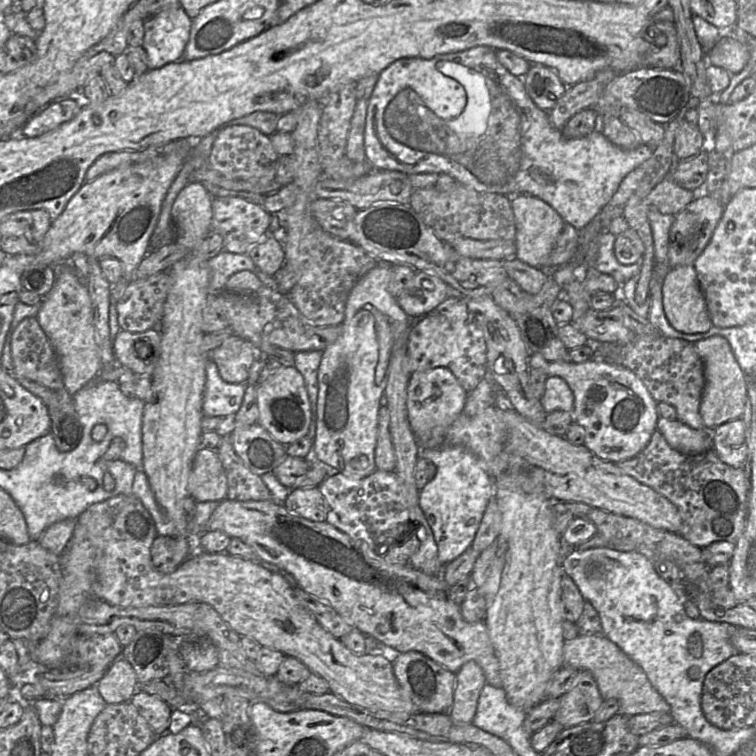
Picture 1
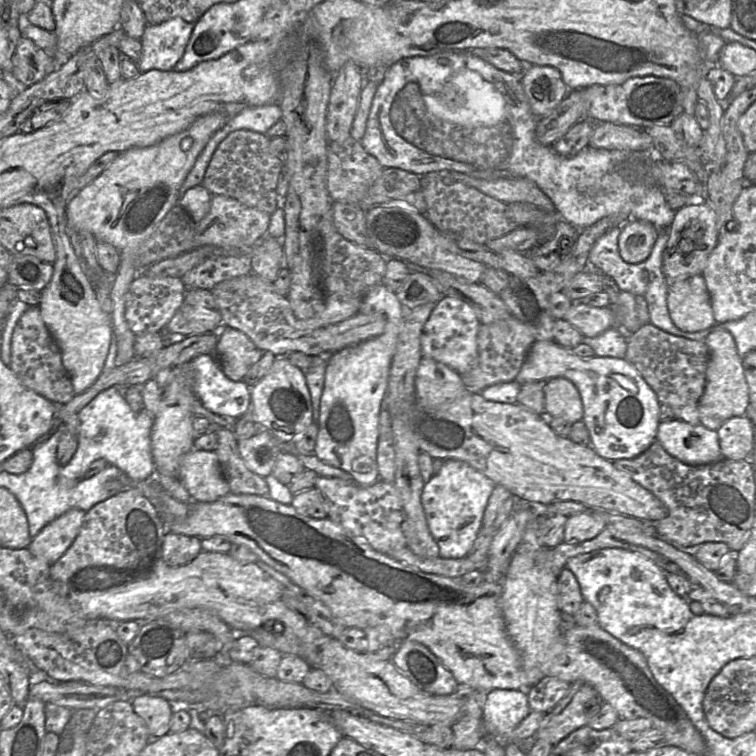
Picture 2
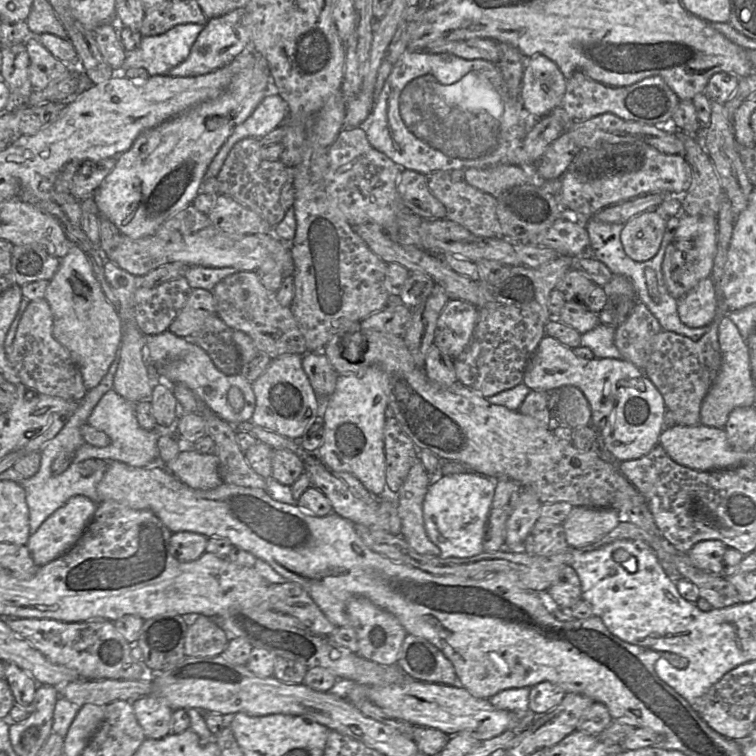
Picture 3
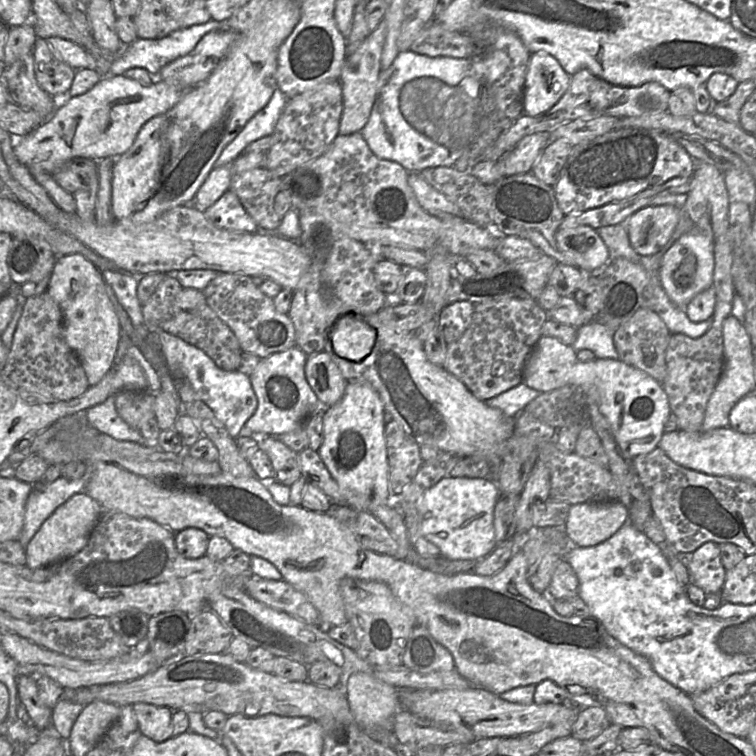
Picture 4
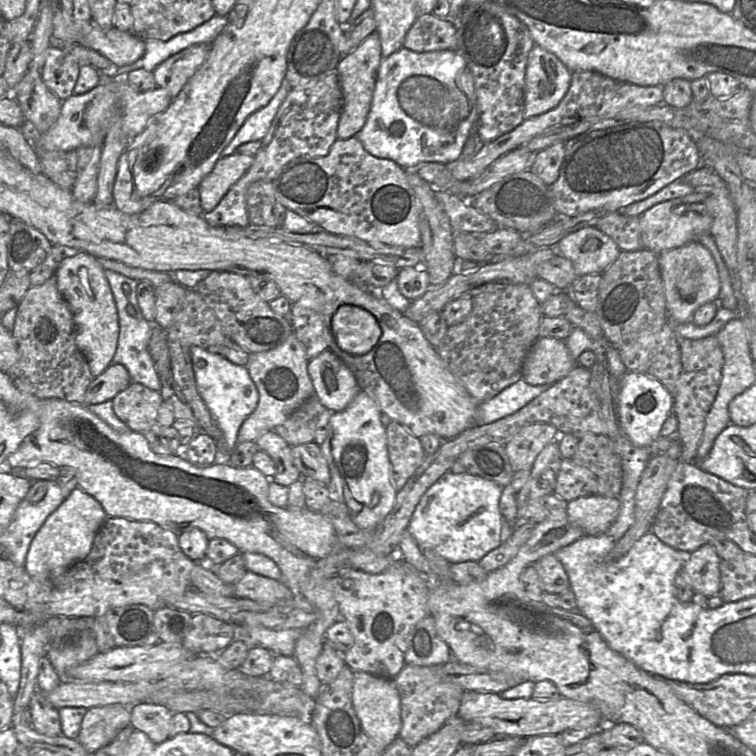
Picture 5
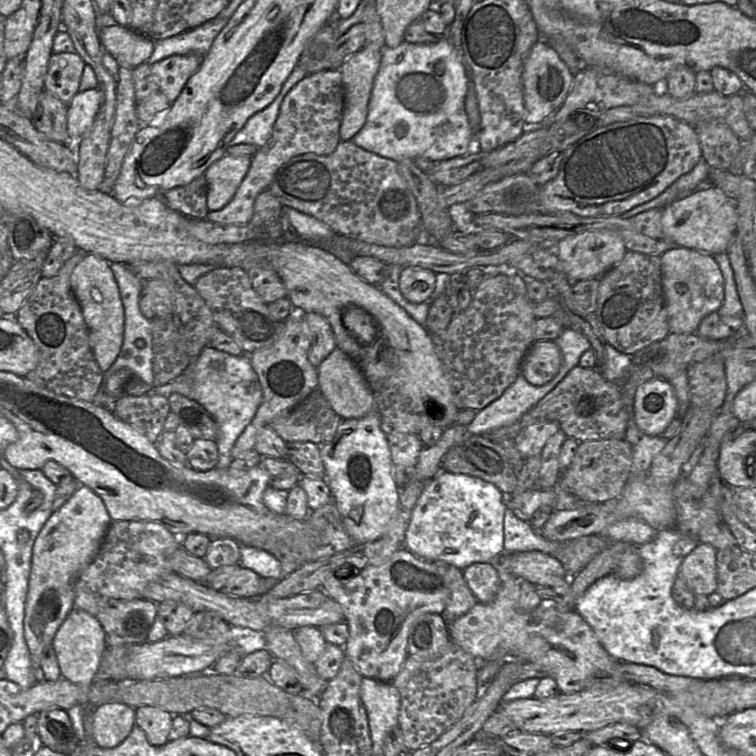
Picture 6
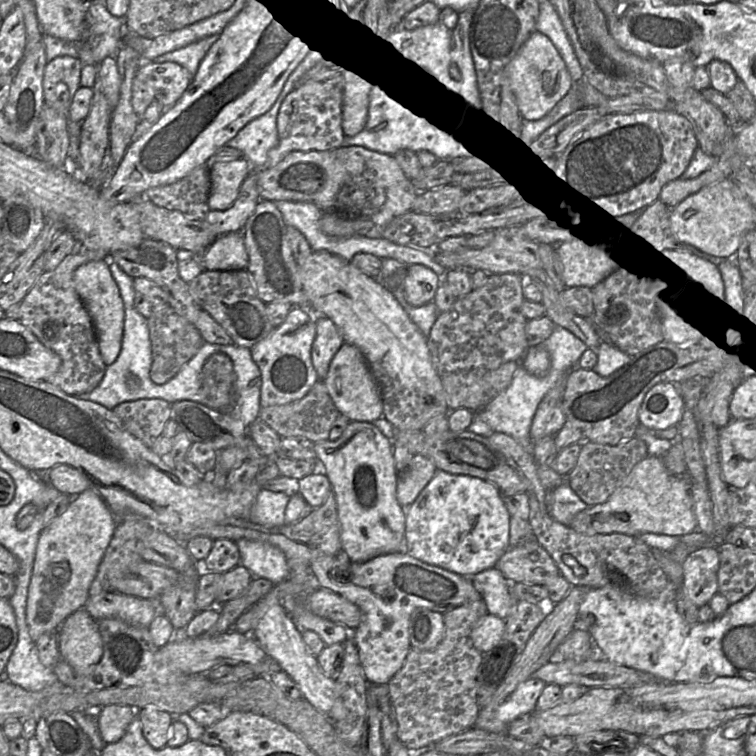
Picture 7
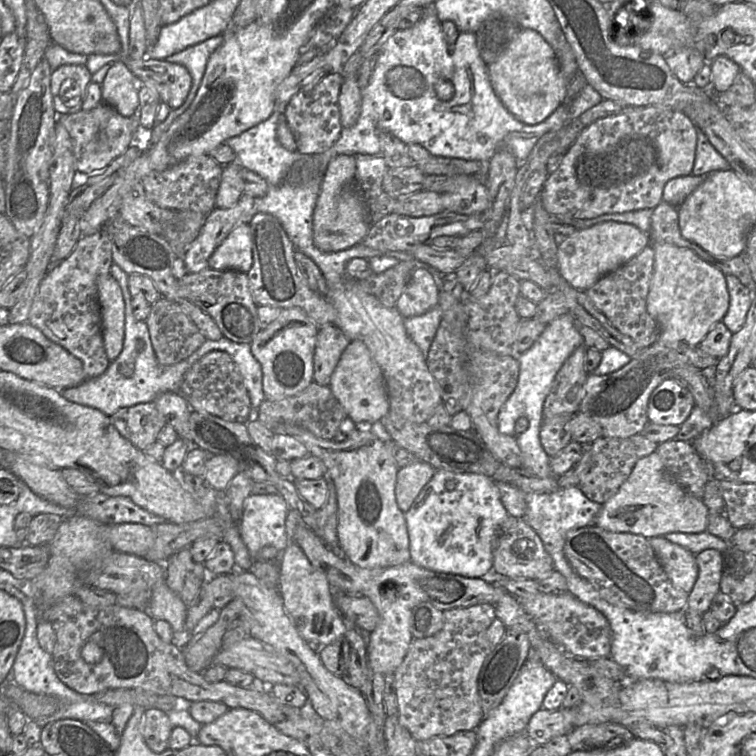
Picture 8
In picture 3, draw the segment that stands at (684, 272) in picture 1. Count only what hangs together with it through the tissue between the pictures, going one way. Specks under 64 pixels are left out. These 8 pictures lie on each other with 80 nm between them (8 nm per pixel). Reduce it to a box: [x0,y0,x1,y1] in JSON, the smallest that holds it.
[677,277,717,328]

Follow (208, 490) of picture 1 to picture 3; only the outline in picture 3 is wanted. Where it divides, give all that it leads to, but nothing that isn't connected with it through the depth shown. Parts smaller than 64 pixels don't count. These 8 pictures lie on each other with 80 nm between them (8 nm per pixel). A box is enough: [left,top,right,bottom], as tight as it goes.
[168,450,223,489]

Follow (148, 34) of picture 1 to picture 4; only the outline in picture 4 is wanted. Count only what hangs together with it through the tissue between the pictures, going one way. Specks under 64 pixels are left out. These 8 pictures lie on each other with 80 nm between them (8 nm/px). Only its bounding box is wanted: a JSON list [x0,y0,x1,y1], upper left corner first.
[109,19,227,77]

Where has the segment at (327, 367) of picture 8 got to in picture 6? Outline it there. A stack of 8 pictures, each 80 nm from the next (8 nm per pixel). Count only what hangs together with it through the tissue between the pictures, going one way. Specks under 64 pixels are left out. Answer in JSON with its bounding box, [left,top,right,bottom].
[302,312,337,368]

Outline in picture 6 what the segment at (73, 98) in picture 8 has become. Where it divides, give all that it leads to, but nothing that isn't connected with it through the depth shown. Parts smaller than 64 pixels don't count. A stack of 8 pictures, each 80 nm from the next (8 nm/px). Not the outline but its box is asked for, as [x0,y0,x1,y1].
[44,53,86,105]

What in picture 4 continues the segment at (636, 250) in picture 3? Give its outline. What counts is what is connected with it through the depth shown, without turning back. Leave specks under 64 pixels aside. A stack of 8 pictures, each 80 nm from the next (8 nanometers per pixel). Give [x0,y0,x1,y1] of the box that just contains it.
[625,205,683,256]

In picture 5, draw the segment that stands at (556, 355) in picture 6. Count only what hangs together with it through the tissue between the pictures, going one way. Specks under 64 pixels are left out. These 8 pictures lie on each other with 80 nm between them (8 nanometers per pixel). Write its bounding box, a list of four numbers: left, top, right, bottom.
[523,338,576,386]

